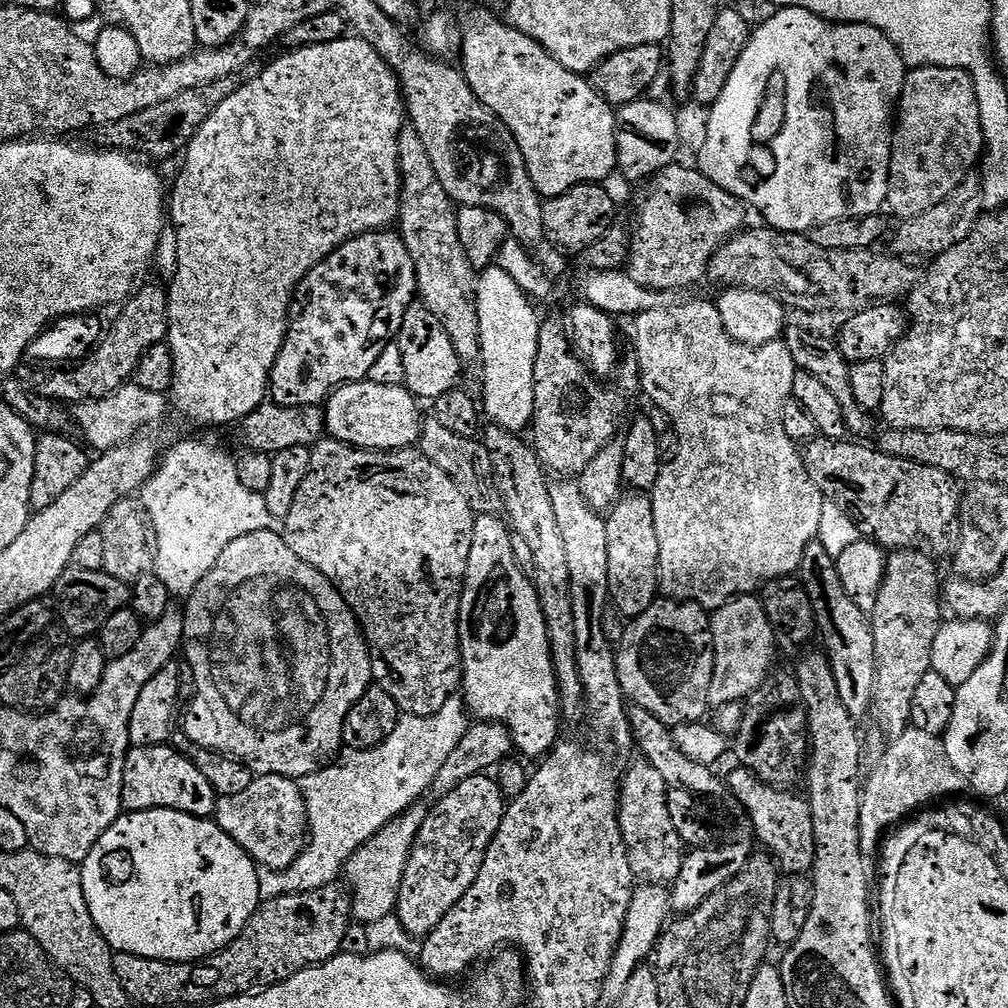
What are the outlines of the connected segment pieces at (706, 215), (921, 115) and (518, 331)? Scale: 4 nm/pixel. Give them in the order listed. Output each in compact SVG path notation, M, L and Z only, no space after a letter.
M673 162L651 181L652 189L640 208L640 225L630 240L630 275L638 286L671 294L675 288L688 288L705 279L716 253L744 224L746 208L741 200L692 168Z
M913 68L905 75L904 89L900 91L898 97L898 119L894 124L894 135L892 137L892 173L888 179L888 198L887 207L892 207L891 215L899 218L911 218L921 216L926 210L941 204L943 200L948 199L961 184L969 179L968 171L977 164L985 151L984 135L982 134L982 118L980 117L980 100L976 97L976 87L972 81L970 72L963 72L957 68Z
M491 266L479 273L476 282L476 309L478 310L478 326L480 327L480 358L479 363L484 364L484 400L482 396L482 412L491 423L505 428L511 432L520 434L531 425L532 415L534 414L534 386L536 385L536 365L540 359L540 347L538 346L538 338L542 327L541 317L536 317L536 312L532 309L533 301L527 292L524 292L518 282L514 282L514 278L510 278L510 274L506 274L506 270Z

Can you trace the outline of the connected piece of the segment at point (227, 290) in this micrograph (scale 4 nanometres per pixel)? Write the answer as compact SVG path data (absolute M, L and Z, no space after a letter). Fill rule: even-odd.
M343 38L334 42L326 42L325 45L310 44L307 47L297 47L295 50L285 51L285 56L280 56L261 76L253 78L249 84L241 83L236 93L224 100L218 106L218 110L214 110L214 114L210 114L210 118L206 118L206 122L196 132L196 137L186 146L185 170L182 179L179 181L180 193L176 196L176 205L171 205L170 218L176 222L174 235L176 237L176 249L174 257L176 257L176 289L170 292L168 302L168 335L166 343L174 354L173 370L176 371L176 383L174 385L174 393L180 399L180 408L193 420L196 424L232 424L242 422L253 412L258 410L260 405L265 403L270 396L270 381L272 378L272 367L278 358L278 354L284 345L284 338L288 334L290 327L290 311L288 307L292 304L292 295L297 295L298 289L301 287L302 281L321 260L325 260L330 253L335 252L340 245L346 241L361 236L364 232L379 232L388 230L399 221L402 215L402 153L400 151L400 137L406 131L406 101L404 94L400 88L400 80L396 77L391 66L380 56L378 50L374 46L370 46L365 40L359 38Z

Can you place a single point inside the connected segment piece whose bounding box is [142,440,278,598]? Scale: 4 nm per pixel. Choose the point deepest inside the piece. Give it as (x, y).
(195, 502)

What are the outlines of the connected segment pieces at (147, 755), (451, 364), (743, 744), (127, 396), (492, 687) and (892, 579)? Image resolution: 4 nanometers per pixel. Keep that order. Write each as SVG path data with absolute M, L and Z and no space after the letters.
M172 746L133 747L128 753L128 761L124 764L124 808L128 812L165 808L208 818L215 813L217 799L214 786L210 786L210 778L198 770L195 759L188 757L187 760Z
M413 302L406 310L398 333L399 340L400 364L404 367L403 383L413 396L421 401L434 402L461 383L462 361L454 350L454 342L450 342L446 326L442 326L442 322L438 322L438 318L434 318L434 314L430 314L430 310L422 302Z
M802 706L785 707L771 713L770 720L762 726L754 721L742 720L732 742L732 756L743 768L749 768L773 787L794 786L805 777L810 761L807 709Z
M128 382L100 400L77 403L74 408L74 424L75 427L76 424L80 427L81 434L88 439L89 449L96 448L95 450L100 452L109 452L111 448L127 444L137 434L143 433L140 432L143 428L158 423L168 408L164 399L165 393L150 390L139 382Z
M496 514L477 515L472 535L470 558L464 575L464 591L460 594L462 699L477 721L493 720L496 724L504 724L500 726L512 735L515 751L521 752L521 757L544 758L557 747L561 739L560 685L556 681L552 646L548 641L548 627L544 621L536 585L516 560L512 545L513 529L503 519L500 521L500 518Z
M918 548L893 551L887 557L884 581L874 601L876 616L874 612L871 621L876 635L878 704L880 700L880 716L892 738L901 736L912 724L914 694L922 678L932 671L934 642L946 620L940 568L928 556L927 551Z

